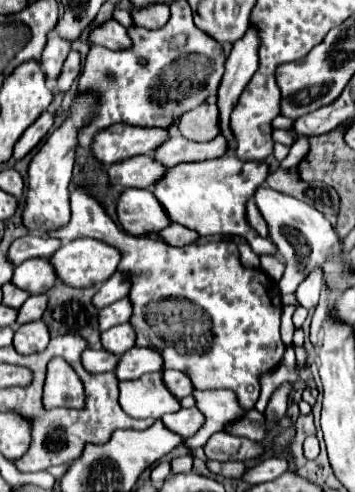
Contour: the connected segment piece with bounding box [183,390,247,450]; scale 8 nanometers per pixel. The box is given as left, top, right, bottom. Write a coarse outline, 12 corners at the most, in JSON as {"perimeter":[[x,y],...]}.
{"perimeter":[[233,390],[193,392],[203,430],[183,440],[191,450],[245,416]]}

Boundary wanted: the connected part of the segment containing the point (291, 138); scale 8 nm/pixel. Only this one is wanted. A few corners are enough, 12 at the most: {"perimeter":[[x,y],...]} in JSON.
{"perimeter":[[275,129],[275,142],[292,146],[298,135],[291,129]]}

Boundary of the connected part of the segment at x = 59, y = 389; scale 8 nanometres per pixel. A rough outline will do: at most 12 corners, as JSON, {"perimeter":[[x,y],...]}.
{"perimeter":[[63,358],[47,366],[43,408],[81,408],[85,390]]}

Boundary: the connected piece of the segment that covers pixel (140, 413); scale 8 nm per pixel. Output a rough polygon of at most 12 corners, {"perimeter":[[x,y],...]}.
{"perimeter":[[161,372],[119,382],[131,418],[155,420],[181,408]]}

